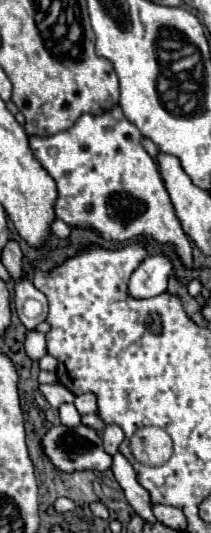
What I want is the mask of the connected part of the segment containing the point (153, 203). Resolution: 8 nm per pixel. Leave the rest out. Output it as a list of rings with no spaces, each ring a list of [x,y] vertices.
[[[119,106],[101,116],[85,114],[71,130],[49,138],[35,136],[29,142],[35,158],[57,182],[57,218],[75,228],[97,230],[111,242],[147,236],[159,246],[171,244],[183,266],[193,268],[189,238],[161,182],[157,164],[145,152],[141,132],[123,116]]]

